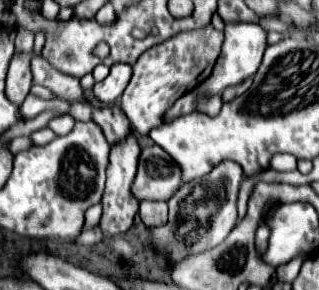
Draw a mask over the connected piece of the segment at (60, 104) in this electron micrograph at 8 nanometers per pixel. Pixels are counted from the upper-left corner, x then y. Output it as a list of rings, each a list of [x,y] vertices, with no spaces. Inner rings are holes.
[[[30,93],[30,95],[24,99],[24,103],[20,105],[20,113],[22,113],[24,119],[32,119],[32,117],[36,117],[38,113],[42,113],[42,111],[46,111],[46,109],[60,109],[62,113],[68,113],[68,103],[62,101],[62,99],[44,101],[44,99],[40,99],[40,97],[36,97],[36,95]]]

